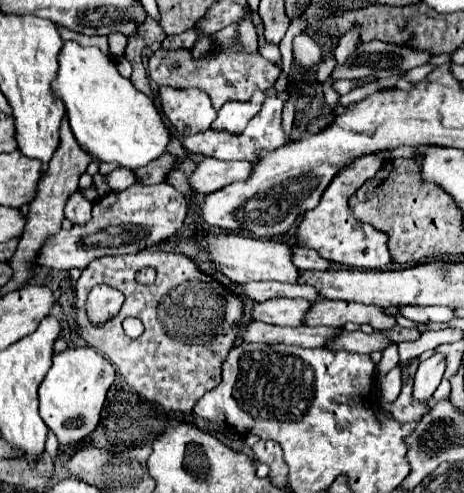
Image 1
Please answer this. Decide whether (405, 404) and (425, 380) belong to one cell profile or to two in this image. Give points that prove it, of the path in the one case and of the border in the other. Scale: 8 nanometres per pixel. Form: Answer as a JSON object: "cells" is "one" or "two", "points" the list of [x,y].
{"cells":"two","points":[[414,378],[413,396],[420,401],[432,402]]}

